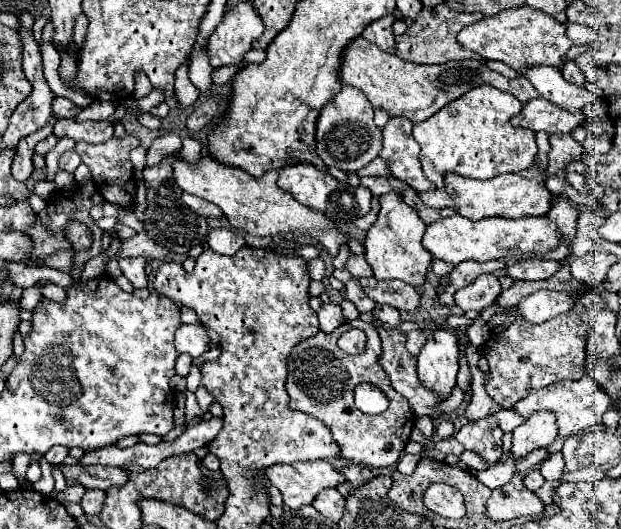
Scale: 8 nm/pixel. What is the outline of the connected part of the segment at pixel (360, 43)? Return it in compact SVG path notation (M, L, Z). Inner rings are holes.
M356 37L342 51L338 77L340 77L340 83L360 89L374 109L384 109L390 117L406 117L412 123L420 123L432 117L436 111L440 111L444 105L458 99L460 95L464 95L468 89L484 83L512 93L522 103L528 103L530 99L538 97L532 83L528 83L528 79L524 79L522 75L518 75L516 79L506 79L504 75L488 69L486 63L482 61L464 59L464 61L452 61L442 65L408 63L396 55L384 53L364 37Z

